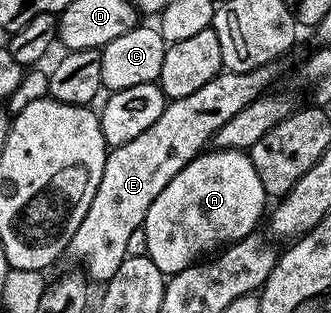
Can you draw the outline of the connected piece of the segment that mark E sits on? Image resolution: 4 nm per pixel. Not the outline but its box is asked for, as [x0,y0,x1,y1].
[66,62,279,281]

